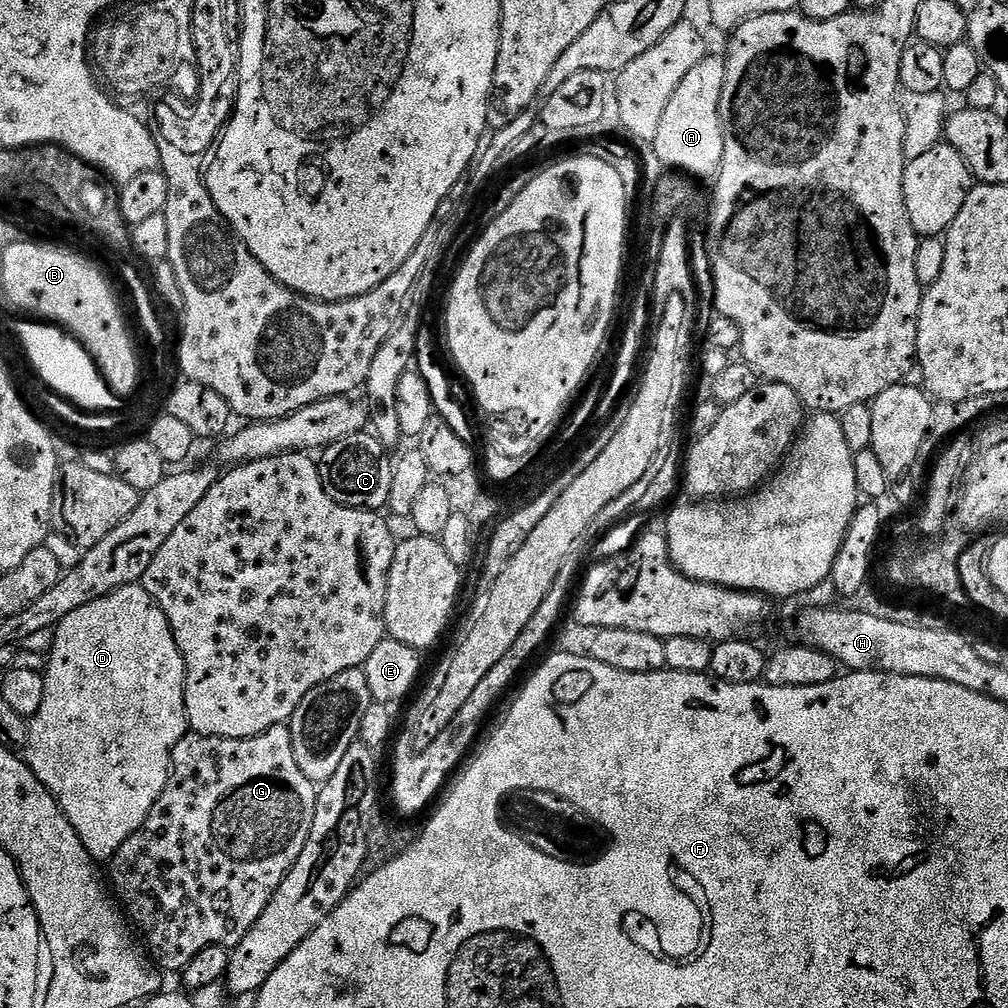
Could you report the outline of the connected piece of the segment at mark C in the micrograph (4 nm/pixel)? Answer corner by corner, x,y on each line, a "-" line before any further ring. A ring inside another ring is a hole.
368,430
335,440
318,456
322,490
326,490
334,502
351,508
383,509
390,496
394,465
392,460
388,461
387,454
384,445

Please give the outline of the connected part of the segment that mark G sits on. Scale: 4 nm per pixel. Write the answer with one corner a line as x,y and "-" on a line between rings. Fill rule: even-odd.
275,724
260,736
251,736
245,740
188,734
176,743
172,751
172,767
162,794
154,802
143,826
130,838
126,838
126,842
122,842
122,846
118,846
118,850
110,861
112,884
116,887
117,894
120,895
119,903
122,908
122,903
124,903
123,911
138,932
138,927
140,927
139,935
142,940
142,935
144,935
143,943
146,945
151,959
161,969
169,968
170,971
179,973
199,952
214,944
217,944
219,948
231,950
242,942
242,938
252,929
254,922
258,922
262,910
266,910
270,898
276,893
284,876
292,869
292,863
296,861
296,856
302,850
302,846
308,838
308,829
312,827
312,815
316,809
317,795
317,785
308,780
306,774
302,774
302,770
294,758
292,730
288,724

